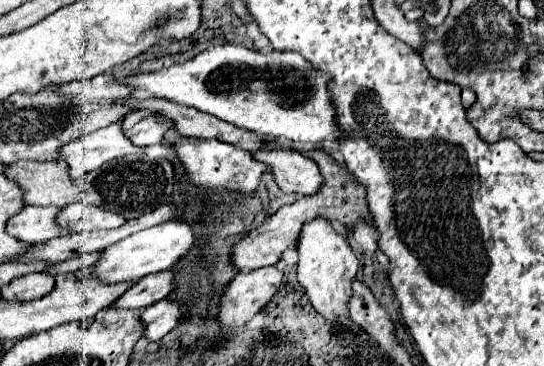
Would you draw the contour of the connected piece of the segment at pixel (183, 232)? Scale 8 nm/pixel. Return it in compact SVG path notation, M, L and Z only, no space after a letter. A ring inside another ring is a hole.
M167 221L161 225L155 225L151 229L143 229L139 233L133 233L125 237L119 243L113 243L101 251L101 257L91 265L93 267L93 277L99 279L105 285L115 285L115 283L135 283L145 275L165 271L173 267L195 243L195 233L185 221Z

